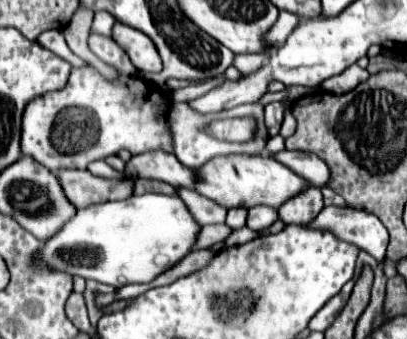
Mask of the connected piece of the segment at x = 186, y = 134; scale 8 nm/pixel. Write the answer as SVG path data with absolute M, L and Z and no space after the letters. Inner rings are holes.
M173 103L169 109L169 121L171 121L171 129L173 129L173 143L175 143L175 157L189 169L197 169L203 163L207 163L209 159L217 157L217 155L231 155L231 153L247 153L247 155L261 155L269 133L263 121L263 105L261 103L247 103L247 105L239 105L227 111L217 111L217 113L199 113L199 111L191 111L189 103ZM243 115L253 115L257 119L257 133L255 139L247 141L247 143L229 143L229 141L221 141L215 139L211 135L205 133L205 127L209 121L213 119L227 119L227 117L243 117Z

